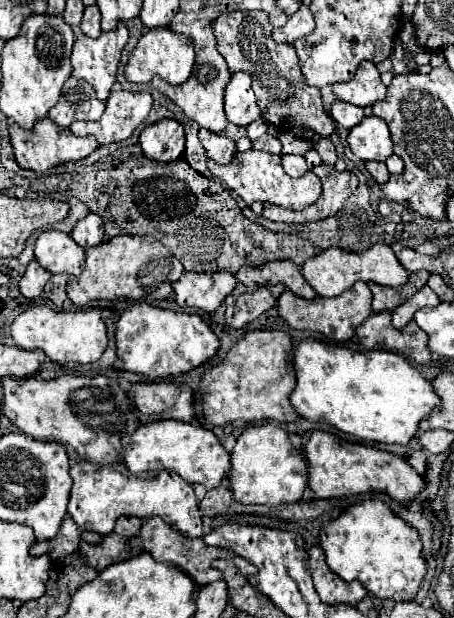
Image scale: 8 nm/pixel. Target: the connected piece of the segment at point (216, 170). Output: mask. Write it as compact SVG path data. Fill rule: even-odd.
M246 150L246 152L236 152L232 162L226 166L214 164L214 160L206 160L210 172L214 178L222 180L228 184L228 188L232 188L248 206L256 200L260 202L270 202L270 204L278 204L282 208L290 208L290 210L302 210L310 204L314 204L320 196L320 180L318 176L314 176L312 172L306 172L306 176L302 178L290 178L286 176L286 172L282 170L280 164L280 156L274 156L270 152L258 152L258 150Z

